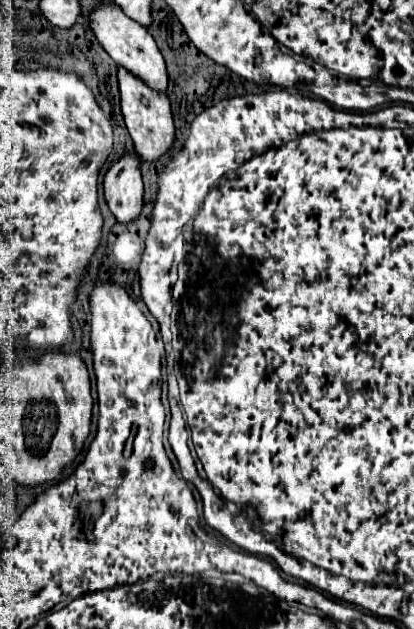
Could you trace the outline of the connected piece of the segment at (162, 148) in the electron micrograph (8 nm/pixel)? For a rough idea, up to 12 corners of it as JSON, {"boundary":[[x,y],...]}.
{"boundary":[[117,66],[135,152],[155,162],[175,138],[169,98]]}

